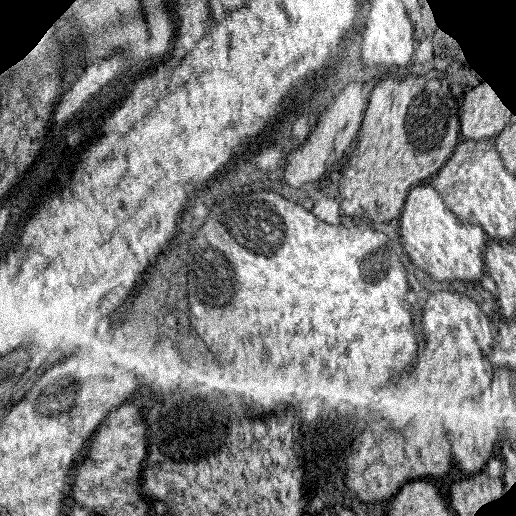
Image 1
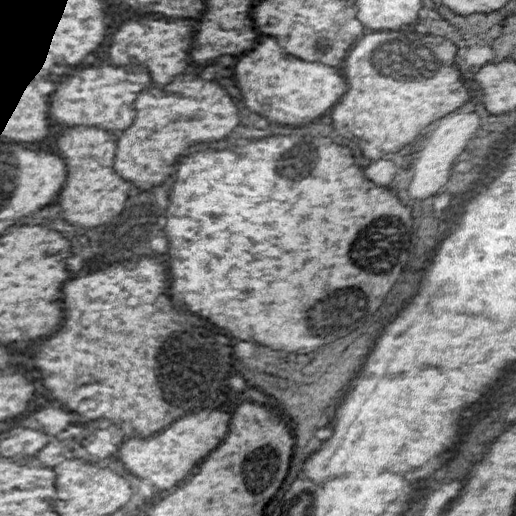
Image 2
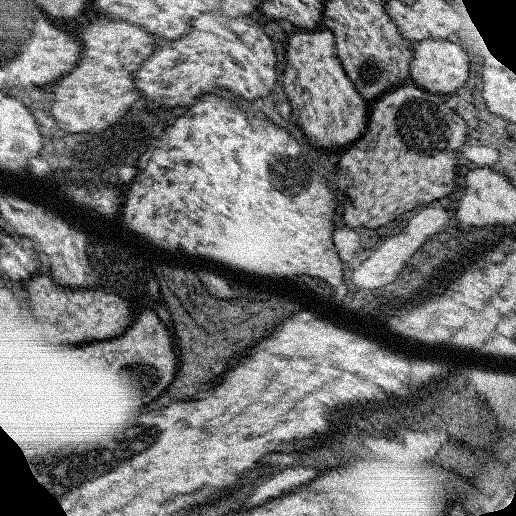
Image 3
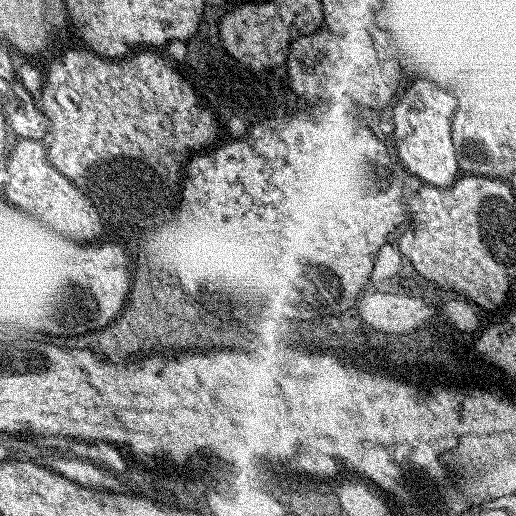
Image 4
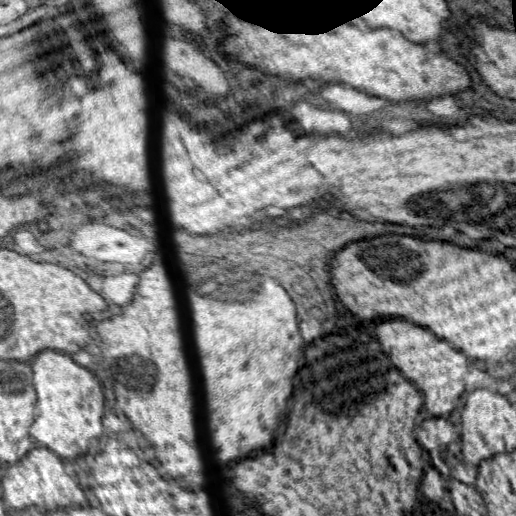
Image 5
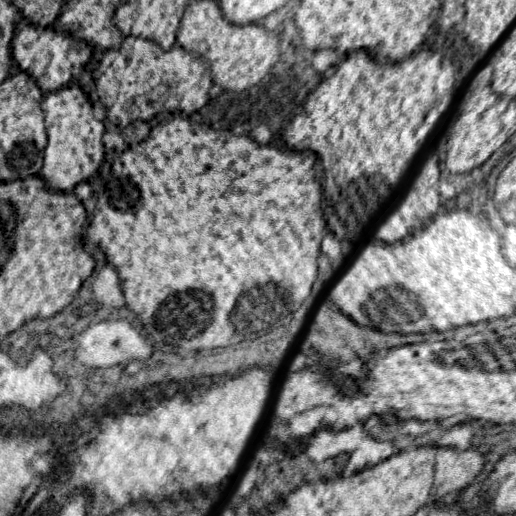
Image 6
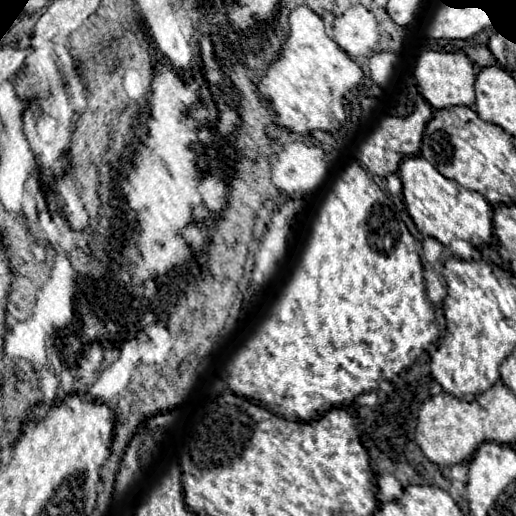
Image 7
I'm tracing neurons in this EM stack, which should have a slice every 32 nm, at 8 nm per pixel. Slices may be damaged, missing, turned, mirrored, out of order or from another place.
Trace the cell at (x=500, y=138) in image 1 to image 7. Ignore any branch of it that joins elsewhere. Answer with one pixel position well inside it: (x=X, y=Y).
(x=498, y=102)

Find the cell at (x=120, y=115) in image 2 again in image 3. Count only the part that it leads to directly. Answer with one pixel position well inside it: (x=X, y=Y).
(x=168, y=0)

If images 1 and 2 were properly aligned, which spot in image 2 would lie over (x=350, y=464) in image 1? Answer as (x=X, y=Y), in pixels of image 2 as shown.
(x=103, y=219)

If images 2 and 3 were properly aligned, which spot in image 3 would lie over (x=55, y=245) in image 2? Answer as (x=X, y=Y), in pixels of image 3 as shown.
(x=30, y=137)

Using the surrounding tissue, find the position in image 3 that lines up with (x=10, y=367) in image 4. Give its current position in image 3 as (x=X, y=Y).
(x=121, y=453)

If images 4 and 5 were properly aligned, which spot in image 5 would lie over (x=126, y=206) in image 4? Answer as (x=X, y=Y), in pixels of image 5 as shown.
(x=352, y=354)

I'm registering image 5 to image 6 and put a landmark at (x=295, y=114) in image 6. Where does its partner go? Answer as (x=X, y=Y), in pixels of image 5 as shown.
(x=247, y=499)

